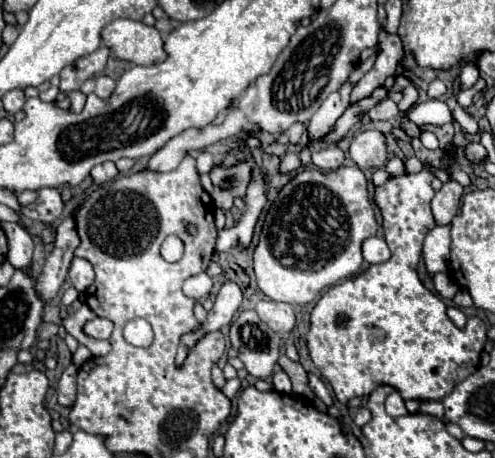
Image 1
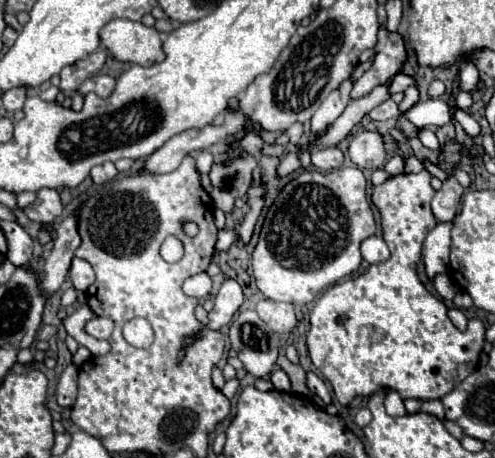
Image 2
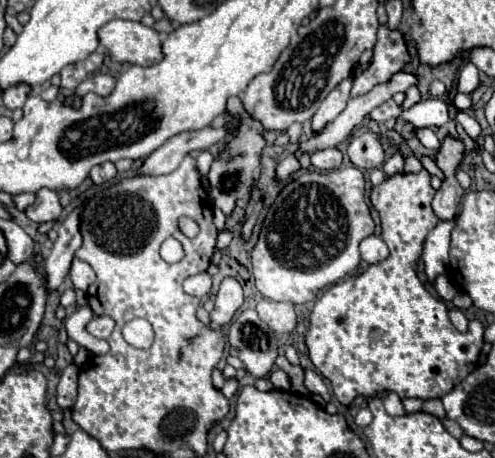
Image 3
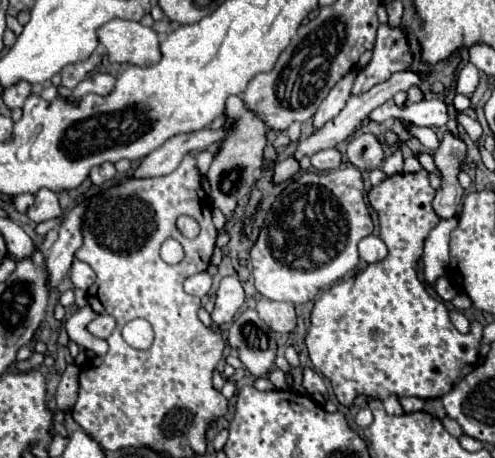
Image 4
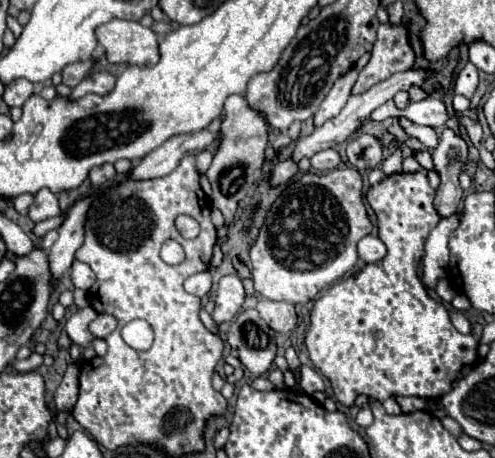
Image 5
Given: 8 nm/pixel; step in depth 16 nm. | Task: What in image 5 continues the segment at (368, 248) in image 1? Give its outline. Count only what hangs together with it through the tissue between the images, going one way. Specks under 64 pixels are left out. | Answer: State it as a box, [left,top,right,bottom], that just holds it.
[358,236,386,262]

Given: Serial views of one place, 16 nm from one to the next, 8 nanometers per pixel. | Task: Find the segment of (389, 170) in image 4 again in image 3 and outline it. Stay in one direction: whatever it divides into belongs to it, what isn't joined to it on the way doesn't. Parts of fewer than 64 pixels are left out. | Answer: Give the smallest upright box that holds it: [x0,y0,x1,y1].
[382,152,404,176]

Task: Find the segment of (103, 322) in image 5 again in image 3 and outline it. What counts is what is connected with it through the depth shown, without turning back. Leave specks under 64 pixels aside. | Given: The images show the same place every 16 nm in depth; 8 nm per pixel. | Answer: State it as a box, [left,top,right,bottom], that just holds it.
[86,316,114,340]

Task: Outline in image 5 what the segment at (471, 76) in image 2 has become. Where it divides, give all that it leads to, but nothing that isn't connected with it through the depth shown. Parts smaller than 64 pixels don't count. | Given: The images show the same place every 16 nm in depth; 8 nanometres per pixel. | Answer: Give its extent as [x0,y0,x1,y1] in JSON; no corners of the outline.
[456,66,478,98]

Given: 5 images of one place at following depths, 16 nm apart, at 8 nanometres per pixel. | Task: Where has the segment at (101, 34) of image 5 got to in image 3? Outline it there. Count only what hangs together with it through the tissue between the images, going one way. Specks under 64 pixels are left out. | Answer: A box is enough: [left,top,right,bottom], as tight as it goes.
[98,20,164,66]

